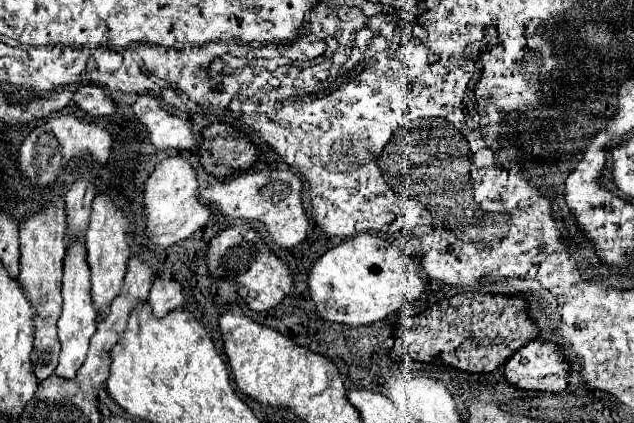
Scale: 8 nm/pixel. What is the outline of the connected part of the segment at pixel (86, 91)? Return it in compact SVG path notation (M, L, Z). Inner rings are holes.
M83 85L73 93L71 103L87 117L105 117L115 113L115 105L111 97L105 93L105 89L97 85Z

